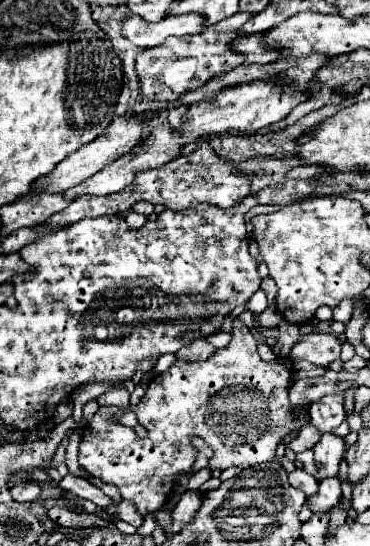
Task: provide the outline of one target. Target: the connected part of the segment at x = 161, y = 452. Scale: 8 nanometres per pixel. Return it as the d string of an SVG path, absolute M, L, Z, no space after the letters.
M233 320L233 338L227 348L217 350L205 362L173 362L163 374L151 380L147 394L141 398L137 406L129 410L135 412L139 424L147 430L145 438L139 438L133 428L111 422L109 418L117 416L117 408L99 408L97 414L87 422L83 430L83 438L79 444L79 466L87 470L87 474L117 484L121 488L121 496L137 504L139 514L147 516L155 510L163 508L169 494L173 492L173 484L177 476L191 474L193 462L197 456L191 440L199 436L215 450L215 468L225 470L231 466L257 466L261 462L269 462L275 458L277 444L291 432L297 432L303 424L309 422L307 414L301 414L301 424L293 424L289 420L289 382L291 382L291 366L289 360L277 358L273 364L267 364L257 354L257 340L251 330L239 320Z

